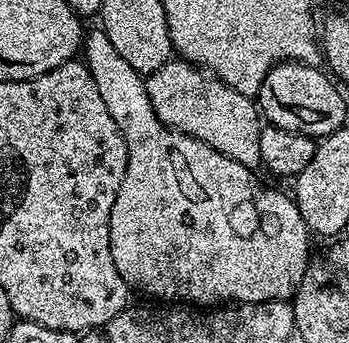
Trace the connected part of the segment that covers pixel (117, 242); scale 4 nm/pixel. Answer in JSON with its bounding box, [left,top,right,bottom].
[81,27,312,307]

